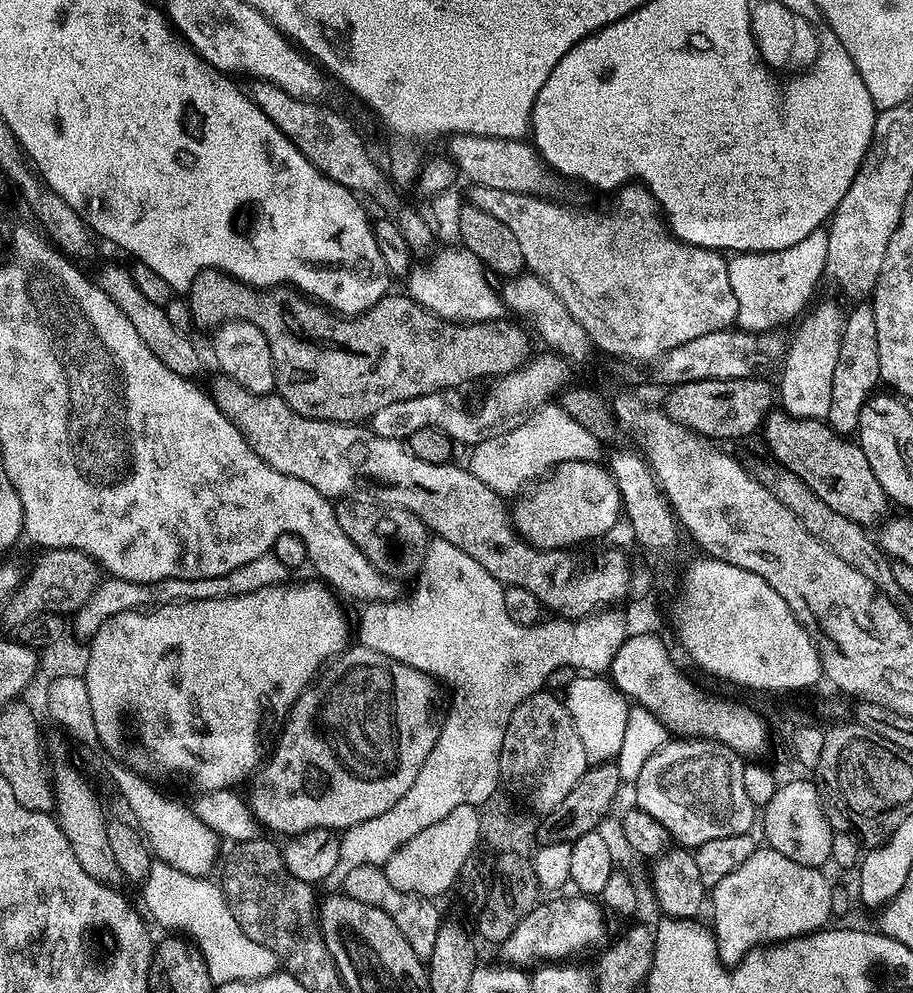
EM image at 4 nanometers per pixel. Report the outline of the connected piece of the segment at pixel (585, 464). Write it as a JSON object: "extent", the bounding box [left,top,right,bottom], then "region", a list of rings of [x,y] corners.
{"extent":[510,460,622,550],"region":[[[590,460],[562,462],[536,486],[529,496],[521,495],[515,501],[516,508],[514,504],[510,512],[510,520],[520,539],[527,540],[533,548],[568,550],[571,544],[584,544],[606,535],[615,526],[616,519],[621,519],[622,505],[616,479],[599,463]]]}

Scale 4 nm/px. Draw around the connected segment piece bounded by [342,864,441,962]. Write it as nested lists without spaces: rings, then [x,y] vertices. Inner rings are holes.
[[[375,864],[358,866],[358,870],[350,870],[350,874],[346,874],[344,879],[342,892],[343,895],[354,898],[358,902],[366,902],[366,906],[374,906],[378,910],[390,914],[390,918],[394,918],[394,926],[398,926],[398,930],[402,930],[402,938],[406,938],[406,942],[410,942],[414,954],[418,954],[420,960],[427,962],[430,954],[434,954],[434,938],[438,921],[441,919],[440,912],[436,909],[437,901],[435,899],[415,896],[390,886],[390,878],[386,878],[383,867]]]

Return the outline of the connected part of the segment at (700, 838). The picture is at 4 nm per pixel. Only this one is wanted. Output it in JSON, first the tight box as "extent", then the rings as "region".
{"extent":[635,738,758,850],"region":[[[672,738],[664,747],[657,750],[657,752],[649,758],[644,766],[642,766],[642,772],[638,774],[638,778],[635,780],[638,790],[638,798],[636,807],[641,812],[650,814],[650,818],[654,818],[658,822],[662,822],[662,826],[666,826],[669,837],[677,845],[683,846],[689,850],[694,850],[698,846],[702,846],[702,842],[710,842],[713,838],[731,838],[733,834],[746,834],[752,832],[754,826],[752,823],[757,823],[758,820],[758,808],[753,805],[749,798],[746,796],[745,787],[743,786],[743,774],[746,769],[745,761],[741,755],[736,753],[734,749],[728,748],[724,744],[720,744],[718,741],[705,740],[705,739],[683,739]]]}

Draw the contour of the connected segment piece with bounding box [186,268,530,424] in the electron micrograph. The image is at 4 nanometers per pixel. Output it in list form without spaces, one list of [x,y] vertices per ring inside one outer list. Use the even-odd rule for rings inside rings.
[[[207,268],[192,279],[192,284],[186,293],[186,299],[188,309],[192,312],[192,323],[197,329],[209,328],[209,330],[212,330],[223,324],[225,320],[245,320],[254,326],[258,326],[258,330],[262,330],[262,334],[266,334],[266,342],[270,346],[272,369],[276,372],[275,391],[290,406],[290,410],[315,420],[333,420],[343,424],[368,422],[371,421],[374,414],[378,414],[378,410],[382,410],[382,406],[390,406],[390,402],[402,402],[406,398],[418,398],[422,394],[430,394],[431,392],[460,390],[463,389],[463,384],[468,384],[471,380],[480,380],[483,376],[492,376],[491,378],[505,376],[507,372],[513,372],[515,368],[527,364],[530,359],[527,334],[516,325],[507,324],[507,319],[486,320],[482,324],[466,324],[455,320],[444,320],[442,317],[425,310],[407,294],[383,296],[378,303],[365,309],[359,316],[345,316],[329,310],[325,305],[309,298],[303,292],[291,286],[268,286],[261,290],[251,284],[243,284],[241,280],[236,280],[220,268]]]

